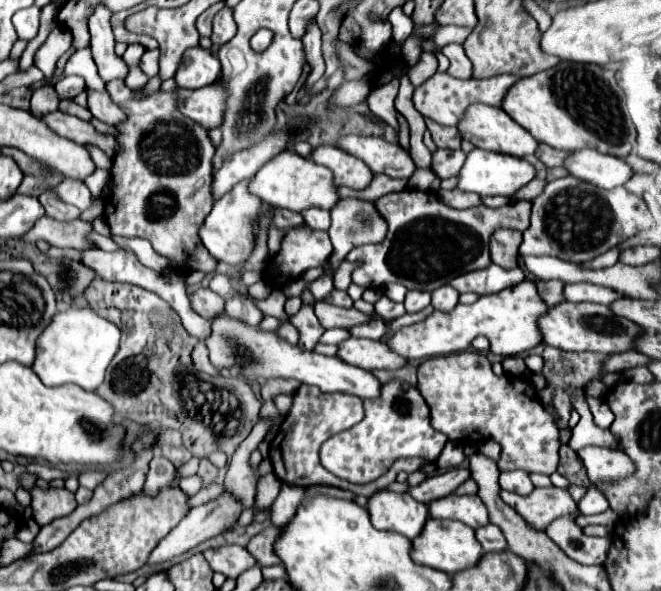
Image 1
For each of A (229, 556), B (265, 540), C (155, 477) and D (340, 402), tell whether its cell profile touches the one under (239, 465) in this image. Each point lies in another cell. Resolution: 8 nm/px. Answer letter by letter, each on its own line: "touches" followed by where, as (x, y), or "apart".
A: apart
B: apart
C: apart
D: touches (271, 464)

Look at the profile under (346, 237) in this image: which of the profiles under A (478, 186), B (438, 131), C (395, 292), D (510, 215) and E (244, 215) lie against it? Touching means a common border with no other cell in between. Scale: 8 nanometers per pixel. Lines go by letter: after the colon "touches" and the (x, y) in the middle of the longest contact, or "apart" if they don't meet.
A: apart
B: apart
C: apart
D: touches (384, 235)
E: apart

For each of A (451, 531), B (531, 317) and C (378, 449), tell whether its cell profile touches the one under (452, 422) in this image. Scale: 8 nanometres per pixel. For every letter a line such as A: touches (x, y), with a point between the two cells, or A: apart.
A: apart
B: touches (445, 355)
C: touches (430, 415)

